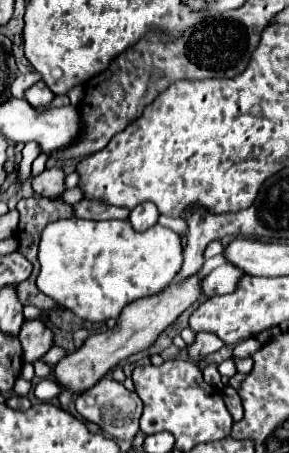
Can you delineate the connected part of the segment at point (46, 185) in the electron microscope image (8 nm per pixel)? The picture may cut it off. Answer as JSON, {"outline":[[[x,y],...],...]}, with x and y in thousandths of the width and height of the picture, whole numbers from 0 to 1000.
{"outline":[[[156,373],[114,395],[114,422],[163,439],[204,439],[225,426],[225,382],[218,373]]]}

